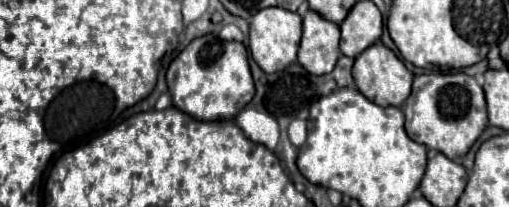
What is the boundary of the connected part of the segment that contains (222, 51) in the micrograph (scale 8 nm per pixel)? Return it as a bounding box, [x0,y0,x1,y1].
[168,33,254,121]

